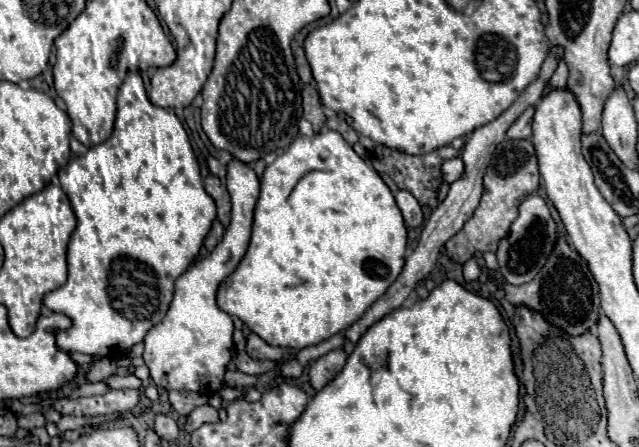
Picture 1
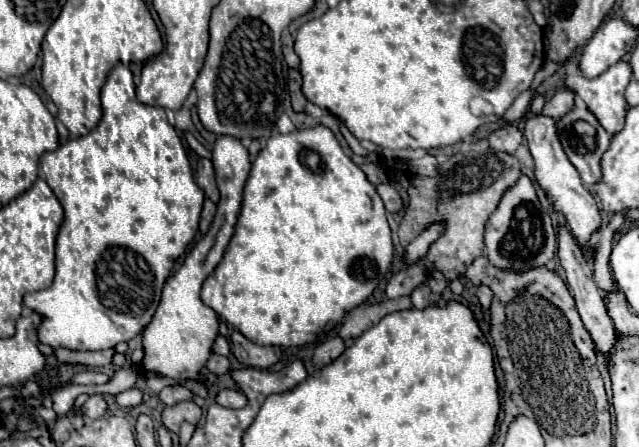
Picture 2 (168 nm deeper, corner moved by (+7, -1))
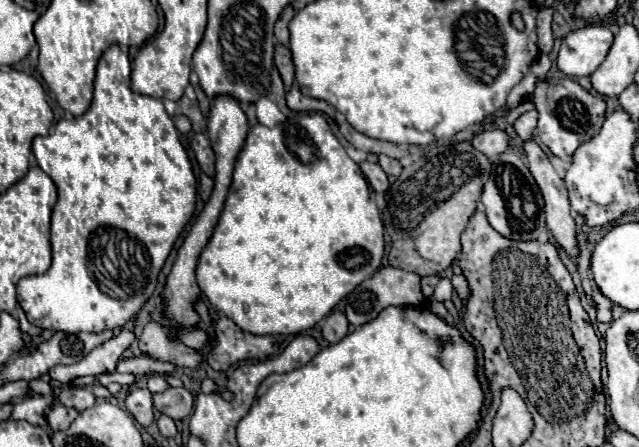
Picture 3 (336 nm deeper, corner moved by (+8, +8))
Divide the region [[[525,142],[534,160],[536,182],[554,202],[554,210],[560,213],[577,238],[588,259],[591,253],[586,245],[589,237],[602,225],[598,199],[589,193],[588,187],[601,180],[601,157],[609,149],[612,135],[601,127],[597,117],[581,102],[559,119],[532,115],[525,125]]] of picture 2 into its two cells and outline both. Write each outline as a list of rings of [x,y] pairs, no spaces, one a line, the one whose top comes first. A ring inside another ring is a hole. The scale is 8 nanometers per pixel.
[[[582,102],[580,106],[579,104],[574,106],[565,116],[559,117],[556,128],[563,151],[569,158],[569,162],[579,172],[581,183],[585,187],[589,187],[591,184],[599,182],[601,180],[601,157],[609,149],[612,135],[609,135],[609,132],[606,132],[605,128],[601,127],[597,117]]]
[[[532,115],[525,125],[524,137],[528,144],[532,159],[534,160],[534,175],[536,182],[546,191],[554,202],[554,210],[560,213],[571,229],[571,233],[577,238],[588,259],[591,253],[586,245],[589,237],[602,225],[601,209],[598,199],[589,193],[588,187],[581,183],[579,172],[569,162],[565,155],[556,128],[557,119],[543,115]]]

